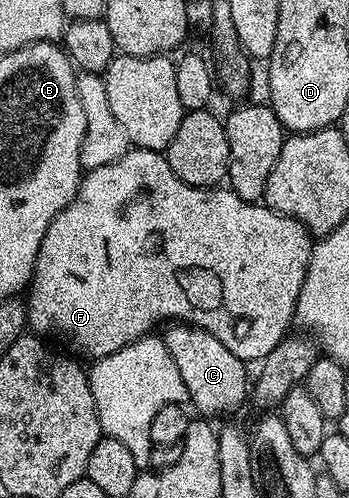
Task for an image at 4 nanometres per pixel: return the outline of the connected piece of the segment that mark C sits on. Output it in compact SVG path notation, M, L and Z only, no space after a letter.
M172 322L163 329L162 339L178 366L178 374L182 374L182 382L186 382L188 400L200 411L197 413L201 417L224 416L249 399L250 376L248 380L245 361L230 354L214 334L193 324Z

